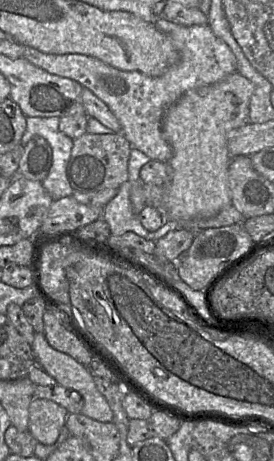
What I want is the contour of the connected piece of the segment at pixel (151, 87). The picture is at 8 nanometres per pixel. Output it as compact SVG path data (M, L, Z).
M159 21L155 25L169 36L179 53L177 64L161 76L148 76L136 71L119 70L97 58L83 54L48 54L28 46L23 47L23 58L50 74L72 79L89 89L109 107L118 119L121 125L121 133L132 147L139 149L151 160L167 162L172 156L172 150L161 130L162 118L167 108L186 92L214 84L236 72L237 61L229 46L213 33L208 24L187 27L168 21Z

